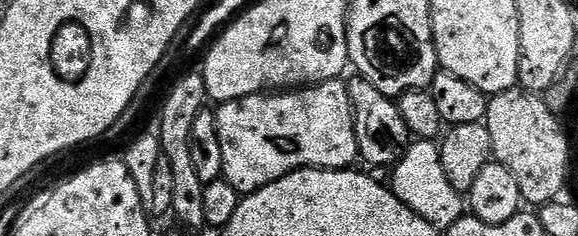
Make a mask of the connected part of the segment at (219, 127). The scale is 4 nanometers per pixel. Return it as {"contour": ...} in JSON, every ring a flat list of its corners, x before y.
{"contour":[[345,79,325,80,322,84,303,86,297,90,282,90,277,94,259,94,257,96,245,96,235,100,227,100,217,105,214,112,216,118,216,130,220,134,220,151,224,153,224,166,222,167,222,179,227,180,240,194,249,194,284,178,288,174,304,168,325,168,327,170,346,170,351,167,353,160,359,159,356,146,356,130,354,129,354,107,350,101,350,90]]}

